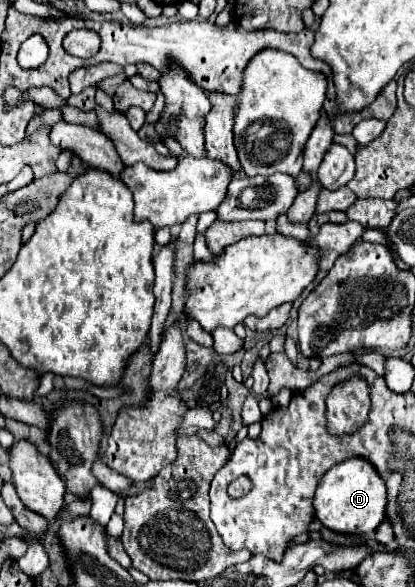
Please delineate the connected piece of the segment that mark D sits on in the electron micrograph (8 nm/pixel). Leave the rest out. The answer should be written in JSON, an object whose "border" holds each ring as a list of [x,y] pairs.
{"border":[[[349,458],[333,468],[329,468],[313,496],[315,518],[329,530],[339,534],[371,534],[385,520],[387,490],[383,480],[375,474],[375,468],[361,458]]]}

